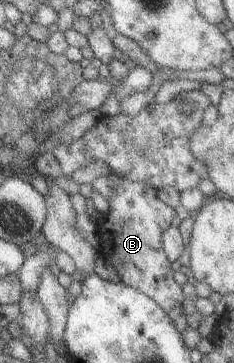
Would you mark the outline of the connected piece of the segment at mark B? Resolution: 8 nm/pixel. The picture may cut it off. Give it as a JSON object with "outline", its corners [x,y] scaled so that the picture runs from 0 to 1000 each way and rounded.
{"outline":[[[479,479],[462,482],[462,581],[432,592],[432,606],[410,617],[432,656],[419,697],[479,730],[513,777],[662,829],[744,884],[782,865],[774,835],[786,818],[769,785],[744,774],[744,747],[688,683],[688,642],[744,603],[744,573],[692,559],[654,515],[504,482],[479,488]]]}

